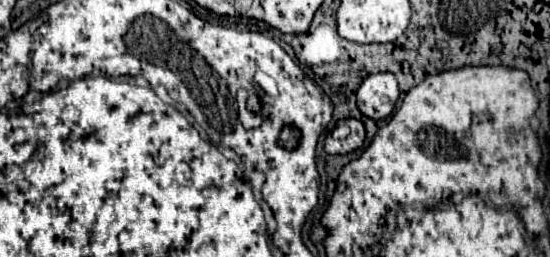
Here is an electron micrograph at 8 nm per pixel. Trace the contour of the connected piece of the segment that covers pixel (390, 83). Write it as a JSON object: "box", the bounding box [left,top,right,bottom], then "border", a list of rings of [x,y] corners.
{"box":[356,73,398,119],"border":[[[392,73],[368,75],[356,93],[356,105],[370,119],[384,119],[392,113],[398,99],[398,83]]]}

